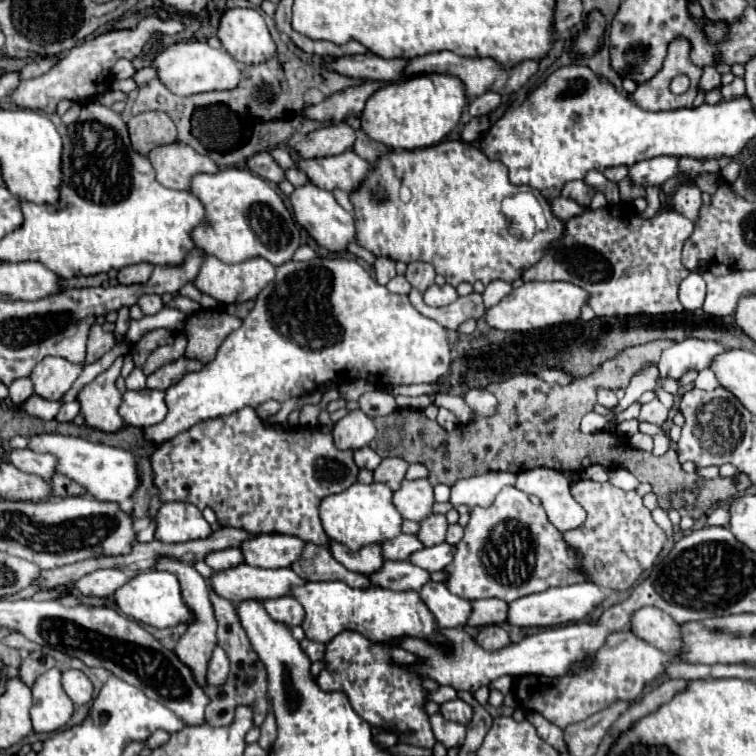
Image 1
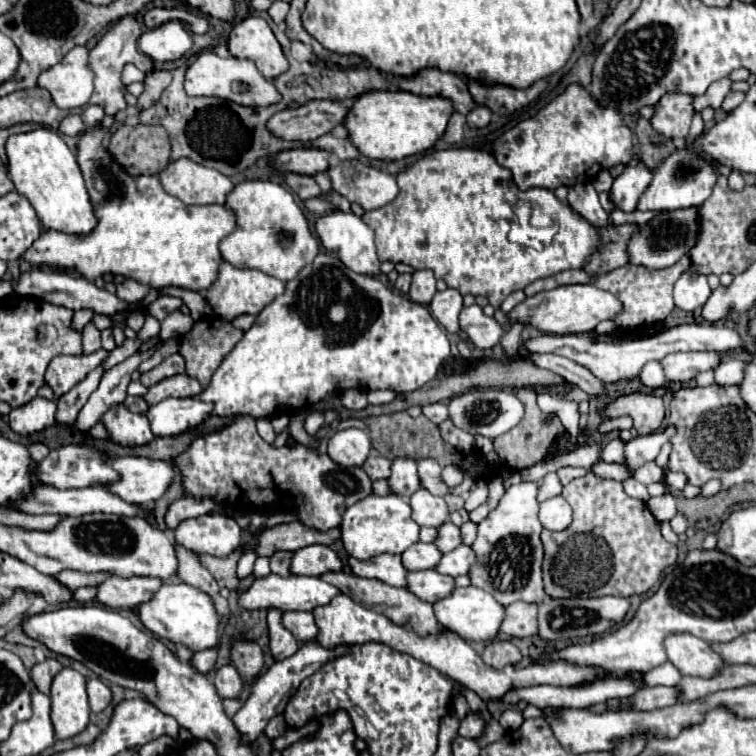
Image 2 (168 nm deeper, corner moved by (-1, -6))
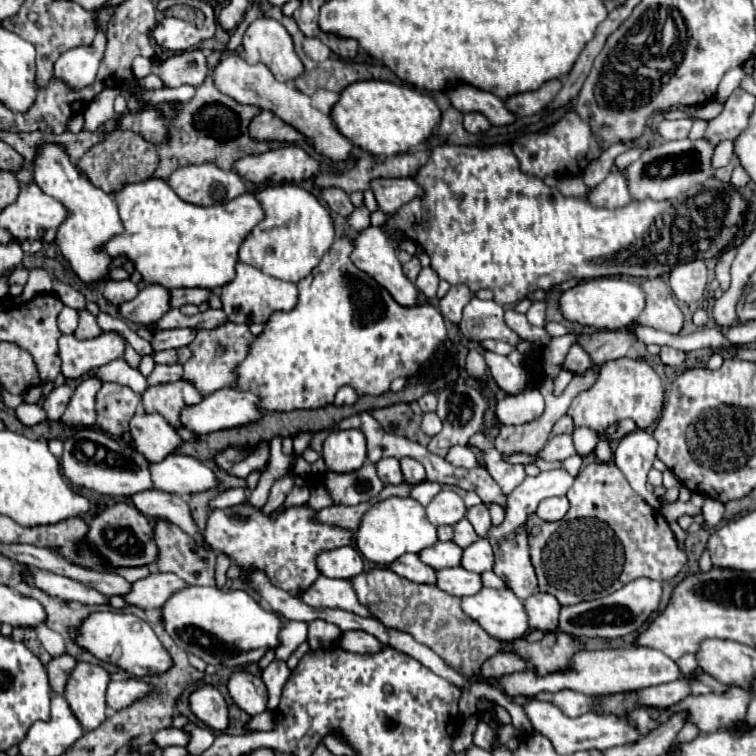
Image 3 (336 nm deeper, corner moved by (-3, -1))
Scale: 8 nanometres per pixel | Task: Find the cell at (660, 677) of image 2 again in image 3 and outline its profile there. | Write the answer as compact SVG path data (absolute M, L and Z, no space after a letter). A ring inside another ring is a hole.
M683 654L679 660L677 660L677 666L681 666L681 672L683 674L691 674L695 668L697 668L697 660L693 654Z

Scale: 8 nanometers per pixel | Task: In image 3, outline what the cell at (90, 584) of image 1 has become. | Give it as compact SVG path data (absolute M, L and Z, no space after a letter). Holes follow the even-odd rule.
M153 570L149 574L149 578L141 578L141 580L133 582L131 586L133 586L133 590L123 596L125 602L147 610L147 608L161 608L173 592L177 592L179 588L183 588L187 584L181 578L177 578L175 574L165 574L165 572Z

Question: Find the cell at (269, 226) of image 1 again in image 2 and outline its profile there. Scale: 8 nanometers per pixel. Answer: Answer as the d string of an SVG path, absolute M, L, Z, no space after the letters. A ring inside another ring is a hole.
M243 181L233 189L225 205L237 213L239 227L219 243L219 249L223 259L233 267L257 269L279 281L291 281L317 257L319 243L309 229L309 219L293 199L293 193L283 185Z

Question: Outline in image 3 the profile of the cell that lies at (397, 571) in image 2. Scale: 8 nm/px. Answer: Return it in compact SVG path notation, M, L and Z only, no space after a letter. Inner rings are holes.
M403 554L401 558L397 558L397 562L391 562L389 566L385 566L389 570L393 570L395 574L401 574L403 578L411 580L411 582L419 582L419 584L435 584L435 570L425 566L417 554Z

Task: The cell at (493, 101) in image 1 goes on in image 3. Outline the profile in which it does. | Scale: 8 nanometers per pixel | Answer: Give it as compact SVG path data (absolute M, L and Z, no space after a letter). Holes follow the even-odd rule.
M477 112L465 114L465 130L467 132L473 132L473 134L485 132L489 126L491 126L491 122L483 114L477 114Z

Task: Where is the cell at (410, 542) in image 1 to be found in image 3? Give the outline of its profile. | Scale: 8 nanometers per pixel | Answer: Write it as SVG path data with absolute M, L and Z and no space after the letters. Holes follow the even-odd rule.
M437 542L437 546L429 546L429 550L421 550L419 558L427 566L441 570L441 568L451 568L459 566L461 562L461 548L453 542Z

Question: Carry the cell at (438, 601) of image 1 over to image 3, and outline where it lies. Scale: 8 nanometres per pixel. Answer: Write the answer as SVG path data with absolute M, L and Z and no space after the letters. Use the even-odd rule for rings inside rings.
M481 588L473 596L461 598L461 610L497 640L515 640L527 632L523 602L509 588Z

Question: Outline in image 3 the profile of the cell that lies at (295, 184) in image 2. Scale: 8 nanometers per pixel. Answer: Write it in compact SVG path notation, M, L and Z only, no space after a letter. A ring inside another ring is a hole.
M323 188L321 190L323 200L329 204L329 208L341 216L347 216L353 210L353 204L349 202L349 196L339 188Z

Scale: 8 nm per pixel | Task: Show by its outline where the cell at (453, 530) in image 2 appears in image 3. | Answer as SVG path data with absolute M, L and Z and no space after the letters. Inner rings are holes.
M463 518L461 522L457 522L453 526L453 538L451 540L457 542L457 546L461 546L461 548L467 548L469 544L473 544L477 540L477 534L475 534L475 530L467 518Z

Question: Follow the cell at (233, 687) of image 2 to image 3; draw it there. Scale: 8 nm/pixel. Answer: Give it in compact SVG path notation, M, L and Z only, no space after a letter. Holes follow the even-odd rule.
M243 670L233 672L229 676L227 688L233 702L249 716L261 714L267 708L267 688L259 676L253 676Z

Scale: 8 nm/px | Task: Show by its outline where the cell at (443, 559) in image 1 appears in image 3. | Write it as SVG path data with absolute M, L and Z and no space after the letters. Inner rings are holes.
M479 538L473 542L473 546L467 546L463 550L461 566L471 572L485 572L493 568L493 550L487 538Z

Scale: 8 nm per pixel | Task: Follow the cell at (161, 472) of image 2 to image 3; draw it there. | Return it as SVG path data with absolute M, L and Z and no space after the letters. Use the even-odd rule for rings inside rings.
M171 454L161 462L149 464L153 488L169 494L193 494L217 484L213 468L183 454Z

